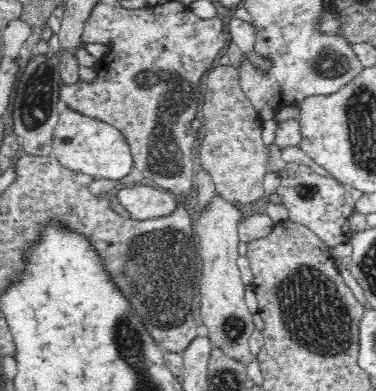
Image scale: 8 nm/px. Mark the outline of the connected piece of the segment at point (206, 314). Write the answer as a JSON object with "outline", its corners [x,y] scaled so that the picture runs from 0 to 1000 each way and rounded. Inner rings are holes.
{"outline":[[[577,494],[564,496],[553,519],[535,532],[519,598],[529,604],[524,629],[535,629],[537,701],[524,734],[535,760],[532,808],[540,829],[556,839],[556,867],[572,885],[588,887],[604,908],[657,923],[668,918],[660,864],[673,854],[673,801],[654,775],[654,729],[641,716],[630,683],[636,660],[633,578],[646,568],[641,535],[609,509]]]}

